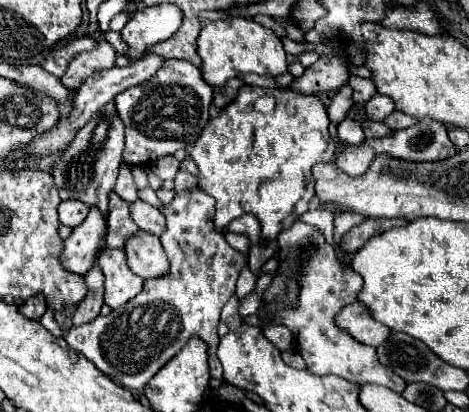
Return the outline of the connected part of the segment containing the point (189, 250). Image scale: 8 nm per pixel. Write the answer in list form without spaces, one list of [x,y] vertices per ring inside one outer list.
[[[196,188],[192,192],[176,194],[176,198],[160,210],[166,216],[166,230],[160,236],[160,242],[170,260],[170,276],[146,280],[144,290],[136,298],[132,298],[128,304],[112,310],[108,316],[98,316],[88,324],[72,326],[70,332],[64,336],[64,340],[68,342],[72,350],[84,354],[100,372],[104,372],[106,376],[110,376],[112,380],[120,382],[122,386],[130,390],[142,390],[148,384],[148,380],[168,360],[172,360],[192,336],[198,336],[208,344],[210,376],[222,380],[222,366],[220,366],[220,360],[216,358],[216,346],[220,344],[220,336],[218,336],[220,312],[224,304],[234,296],[240,268],[246,266],[248,262],[248,254],[240,254],[238,250],[232,250],[232,246],[228,246],[224,238],[224,232],[216,232],[212,228],[214,198],[204,194],[202,190]]]

